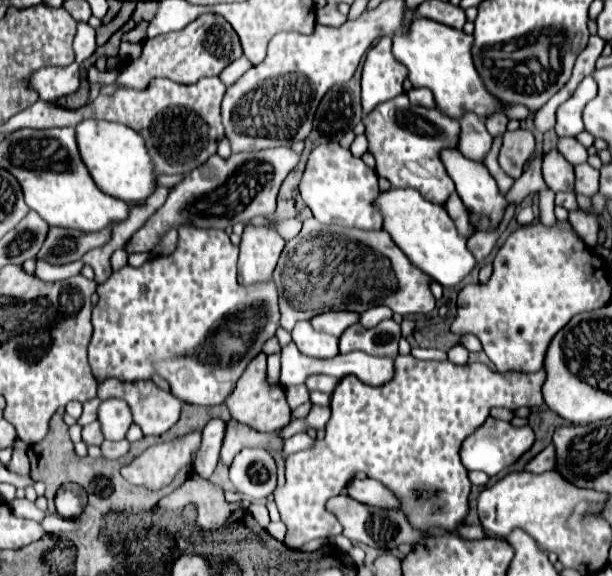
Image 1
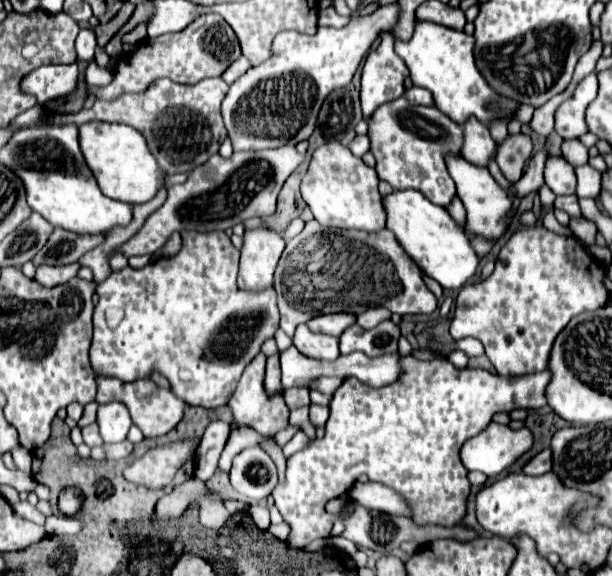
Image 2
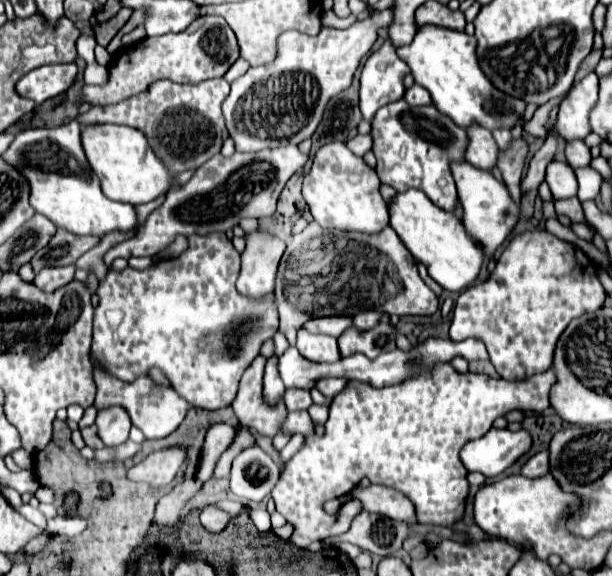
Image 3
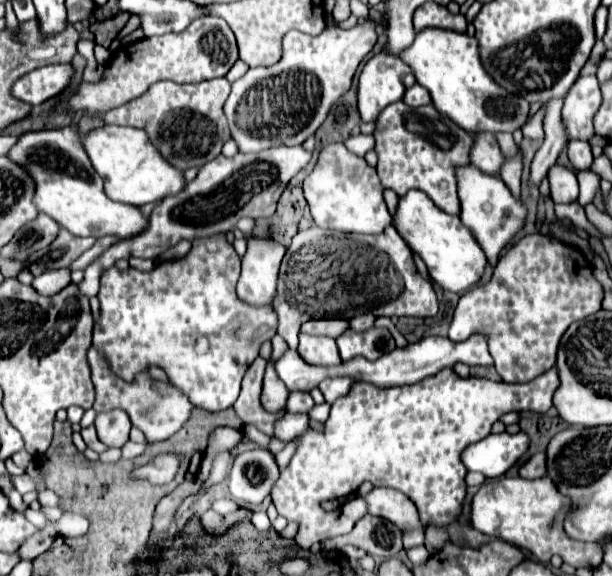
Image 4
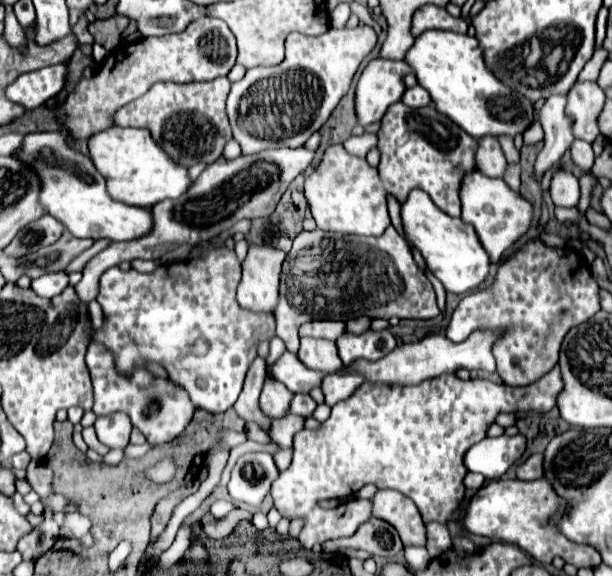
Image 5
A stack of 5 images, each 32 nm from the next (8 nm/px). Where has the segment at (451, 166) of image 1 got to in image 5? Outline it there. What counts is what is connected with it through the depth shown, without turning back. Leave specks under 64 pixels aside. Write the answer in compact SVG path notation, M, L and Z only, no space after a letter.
M480 170L468 172L464 180L460 182L460 200L462 200L462 220L466 224L472 224L476 230L476 236L480 238L480 244L488 252L490 260L496 264L500 262L502 254L530 228L532 220L532 206L526 202L520 194L512 192L508 184L500 178L484 176Z

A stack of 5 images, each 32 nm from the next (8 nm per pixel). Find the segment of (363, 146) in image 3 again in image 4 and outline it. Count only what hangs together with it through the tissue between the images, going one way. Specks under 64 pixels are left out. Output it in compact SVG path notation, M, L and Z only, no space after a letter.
M358 134L358 136L348 138L344 144L346 144L346 148L348 148L350 152L354 152L356 156L364 156L368 150L374 148L374 136L372 136L372 134L368 134L368 136Z

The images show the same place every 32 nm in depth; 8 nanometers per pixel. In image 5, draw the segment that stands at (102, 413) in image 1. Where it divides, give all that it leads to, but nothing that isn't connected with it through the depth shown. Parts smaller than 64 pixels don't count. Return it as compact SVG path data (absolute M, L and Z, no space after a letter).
M112 412L112 416L98 416L94 428L100 442L108 448L124 448L128 444L132 424L124 412Z

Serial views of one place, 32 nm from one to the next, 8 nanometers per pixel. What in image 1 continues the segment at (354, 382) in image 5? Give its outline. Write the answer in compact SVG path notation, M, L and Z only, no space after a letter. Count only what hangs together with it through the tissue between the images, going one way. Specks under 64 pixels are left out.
M310 376L306 380L306 388L312 392L312 390L320 390L320 392L326 392L326 394L332 394L336 384L340 380L336 380L334 376Z

